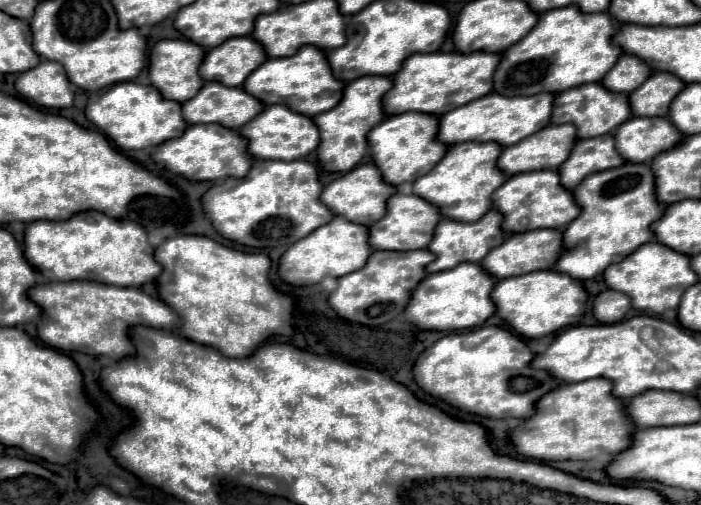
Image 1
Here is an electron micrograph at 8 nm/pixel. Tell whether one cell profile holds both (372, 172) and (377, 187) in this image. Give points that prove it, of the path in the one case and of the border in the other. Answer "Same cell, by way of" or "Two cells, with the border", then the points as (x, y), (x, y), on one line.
Same cell, by way of (374, 181)

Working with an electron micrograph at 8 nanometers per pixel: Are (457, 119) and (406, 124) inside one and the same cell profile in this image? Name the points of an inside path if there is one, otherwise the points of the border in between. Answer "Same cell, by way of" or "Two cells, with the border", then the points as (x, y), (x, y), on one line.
Two cells, with the border (438, 116), (438, 134), (435, 135), (435, 139), (437, 139), (439, 143), (447, 144), (450, 146)

